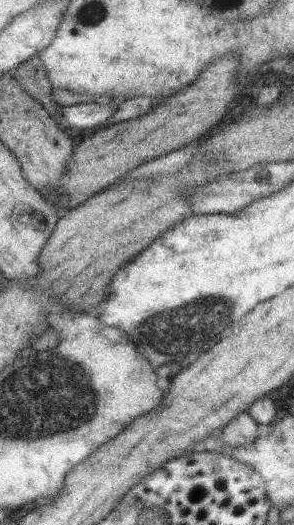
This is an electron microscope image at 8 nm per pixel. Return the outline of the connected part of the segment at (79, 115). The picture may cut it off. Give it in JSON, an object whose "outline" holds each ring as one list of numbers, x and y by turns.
{"outline":[[116,101,109,104,93,104,86,102,70,106,60,106,62,124,60,128,67,127,70,131,83,133,86,129,101,126,106,119,116,111]]}

